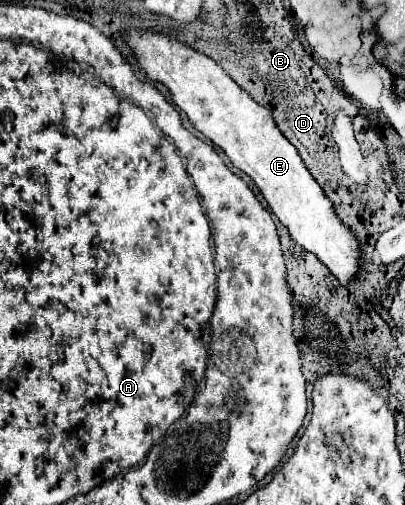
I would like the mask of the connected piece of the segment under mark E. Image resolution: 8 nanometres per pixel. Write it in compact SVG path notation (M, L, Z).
M132 29L126 31L124 39L136 53L138 65L148 77L170 89L174 103L188 115L190 123L218 145L236 169L244 171L256 183L272 213L288 227L292 239L314 253L342 285L348 285L360 269L360 245L352 231L340 223L332 201L310 175L296 147L278 131L272 113L258 105L204 53L154 31Z

